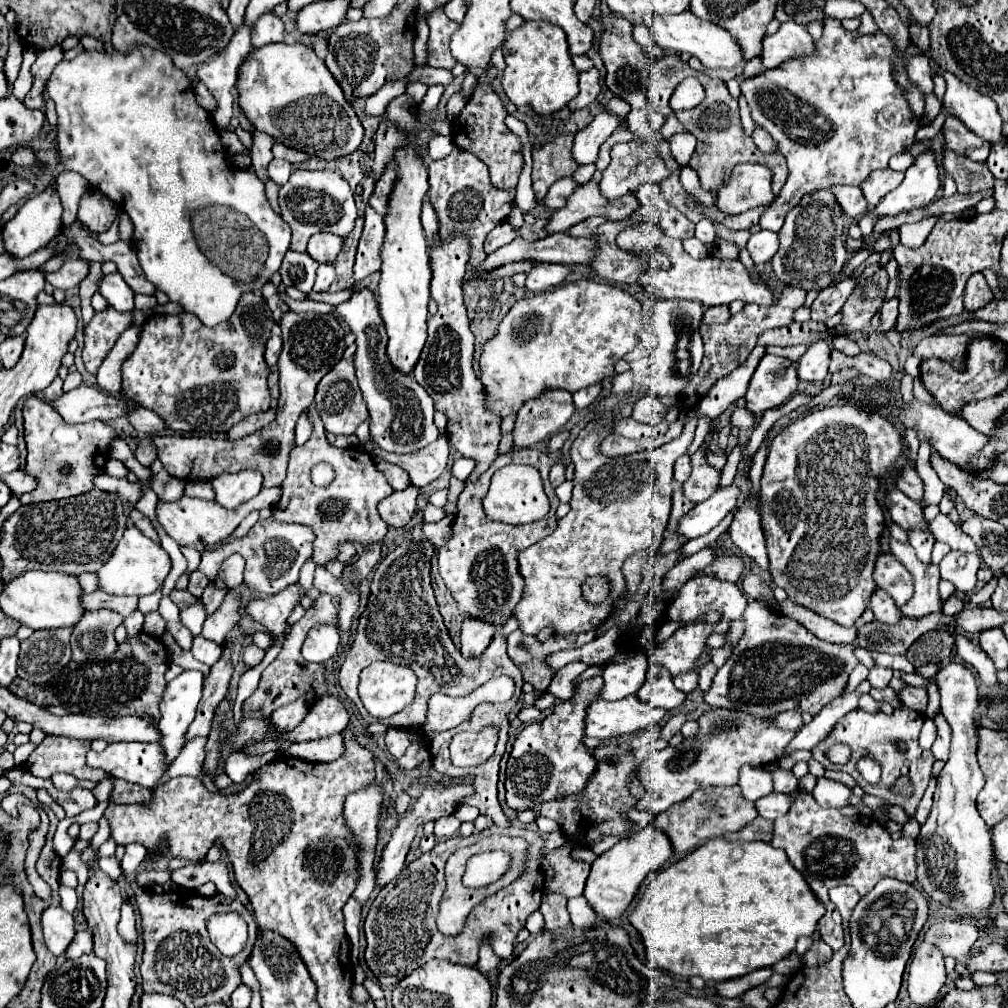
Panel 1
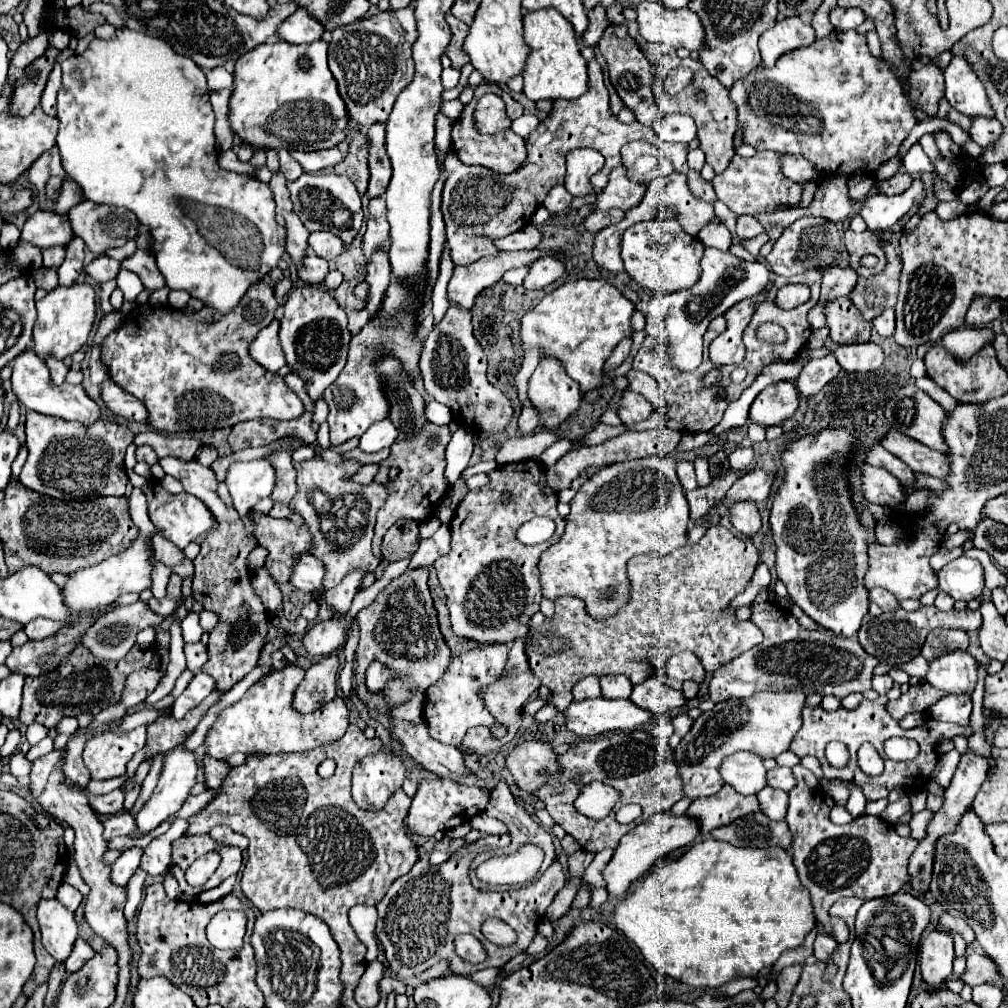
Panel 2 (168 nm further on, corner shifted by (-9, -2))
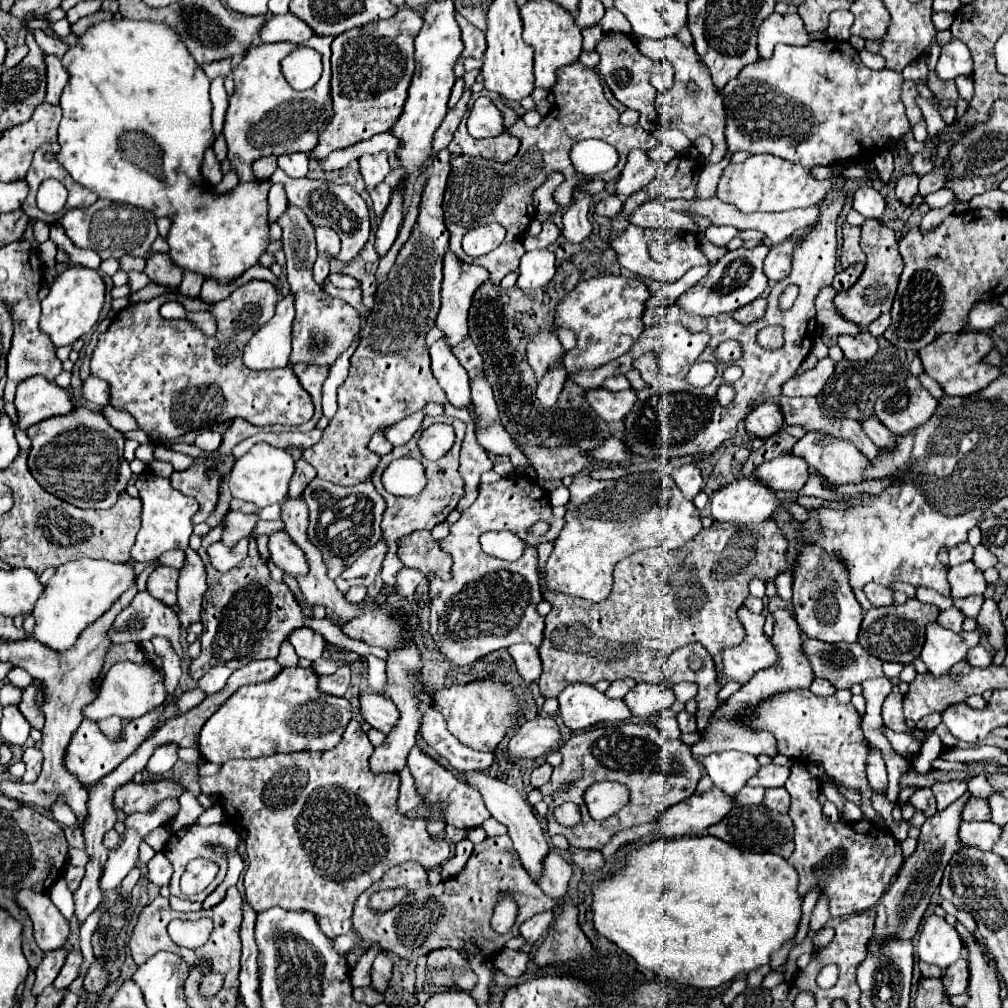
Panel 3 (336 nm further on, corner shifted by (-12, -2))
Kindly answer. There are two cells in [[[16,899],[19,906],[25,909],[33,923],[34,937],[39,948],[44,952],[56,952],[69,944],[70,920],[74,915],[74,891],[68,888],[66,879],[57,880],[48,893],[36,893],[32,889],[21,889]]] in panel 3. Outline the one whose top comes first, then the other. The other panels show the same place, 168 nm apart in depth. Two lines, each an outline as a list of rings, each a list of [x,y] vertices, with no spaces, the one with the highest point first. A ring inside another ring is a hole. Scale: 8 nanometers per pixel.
[[[66,879],[57,880],[48,894],[57,909],[61,910],[61,914],[66,919],[71,920],[75,910],[74,891],[68,888]]]
[[[21,889],[16,899],[33,923],[34,937],[44,952],[56,952],[69,944],[70,920],[61,914],[48,893]]]

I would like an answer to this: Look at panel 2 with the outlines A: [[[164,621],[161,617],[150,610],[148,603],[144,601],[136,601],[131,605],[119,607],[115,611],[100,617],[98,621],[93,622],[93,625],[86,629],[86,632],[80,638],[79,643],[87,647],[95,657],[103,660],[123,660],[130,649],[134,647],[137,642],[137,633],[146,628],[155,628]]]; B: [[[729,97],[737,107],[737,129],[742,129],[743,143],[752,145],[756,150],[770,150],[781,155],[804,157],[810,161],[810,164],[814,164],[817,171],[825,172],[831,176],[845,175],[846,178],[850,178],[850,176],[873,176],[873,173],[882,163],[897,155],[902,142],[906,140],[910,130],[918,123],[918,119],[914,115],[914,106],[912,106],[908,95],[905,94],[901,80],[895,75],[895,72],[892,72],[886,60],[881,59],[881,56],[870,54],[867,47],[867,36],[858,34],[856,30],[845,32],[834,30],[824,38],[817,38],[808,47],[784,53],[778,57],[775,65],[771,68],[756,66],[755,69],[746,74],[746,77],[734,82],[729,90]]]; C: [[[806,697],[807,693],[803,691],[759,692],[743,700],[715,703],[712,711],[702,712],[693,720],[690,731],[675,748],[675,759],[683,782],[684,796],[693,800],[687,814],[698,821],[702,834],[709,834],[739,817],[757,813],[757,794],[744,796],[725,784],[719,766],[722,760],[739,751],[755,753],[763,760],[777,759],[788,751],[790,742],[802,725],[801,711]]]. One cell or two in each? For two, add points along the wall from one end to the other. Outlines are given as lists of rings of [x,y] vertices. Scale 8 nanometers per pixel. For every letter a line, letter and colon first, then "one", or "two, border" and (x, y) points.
A: one
B: one
C: two, border (725, 784), (718, 792), (707, 796), (698, 796), (693, 800)

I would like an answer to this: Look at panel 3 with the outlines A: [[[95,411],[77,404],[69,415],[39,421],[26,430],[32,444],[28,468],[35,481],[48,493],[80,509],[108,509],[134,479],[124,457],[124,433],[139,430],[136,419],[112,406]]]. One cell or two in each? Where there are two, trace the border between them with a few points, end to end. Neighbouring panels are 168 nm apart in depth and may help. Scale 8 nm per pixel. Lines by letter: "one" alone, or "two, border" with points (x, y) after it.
A: two, border (97, 410), (115, 428), (123, 433)

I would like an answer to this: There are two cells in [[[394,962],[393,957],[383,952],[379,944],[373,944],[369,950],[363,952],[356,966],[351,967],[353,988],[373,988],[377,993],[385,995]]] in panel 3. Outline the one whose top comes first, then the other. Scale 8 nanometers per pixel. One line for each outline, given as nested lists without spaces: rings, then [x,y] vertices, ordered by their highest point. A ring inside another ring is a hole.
[[[373,944],[369,950],[363,952],[356,966],[351,967],[351,982],[353,988],[371,988],[372,964],[374,963],[375,957],[378,957],[381,952],[383,952],[383,948],[380,948],[379,944]]]
[[[386,952],[379,953],[378,957],[375,957],[374,963],[371,969],[372,986],[377,993],[385,995],[387,991],[387,984],[391,981],[391,969],[394,967],[394,959]]]

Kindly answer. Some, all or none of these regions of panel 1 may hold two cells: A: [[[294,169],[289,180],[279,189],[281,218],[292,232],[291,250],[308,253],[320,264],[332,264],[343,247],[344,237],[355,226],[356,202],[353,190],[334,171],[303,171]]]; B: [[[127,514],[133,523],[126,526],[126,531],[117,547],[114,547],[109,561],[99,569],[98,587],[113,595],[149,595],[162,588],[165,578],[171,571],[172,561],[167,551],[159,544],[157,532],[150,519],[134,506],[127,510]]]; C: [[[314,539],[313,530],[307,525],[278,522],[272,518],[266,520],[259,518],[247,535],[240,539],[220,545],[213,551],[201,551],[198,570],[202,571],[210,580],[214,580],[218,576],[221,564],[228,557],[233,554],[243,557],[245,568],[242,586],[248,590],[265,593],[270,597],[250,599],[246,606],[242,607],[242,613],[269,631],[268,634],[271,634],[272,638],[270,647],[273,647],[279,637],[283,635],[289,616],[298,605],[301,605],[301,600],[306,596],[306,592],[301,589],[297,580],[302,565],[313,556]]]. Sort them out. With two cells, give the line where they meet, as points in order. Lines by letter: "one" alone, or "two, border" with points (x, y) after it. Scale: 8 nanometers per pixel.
A: two, border (343, 238), (330, 231), (316, 232), (308, 239), (305, 246), (306, 251)
B: two, border (132, 524), (146, 536), (158, 542)
C: two, border (297, 583), (289, 584), (270, 596)

